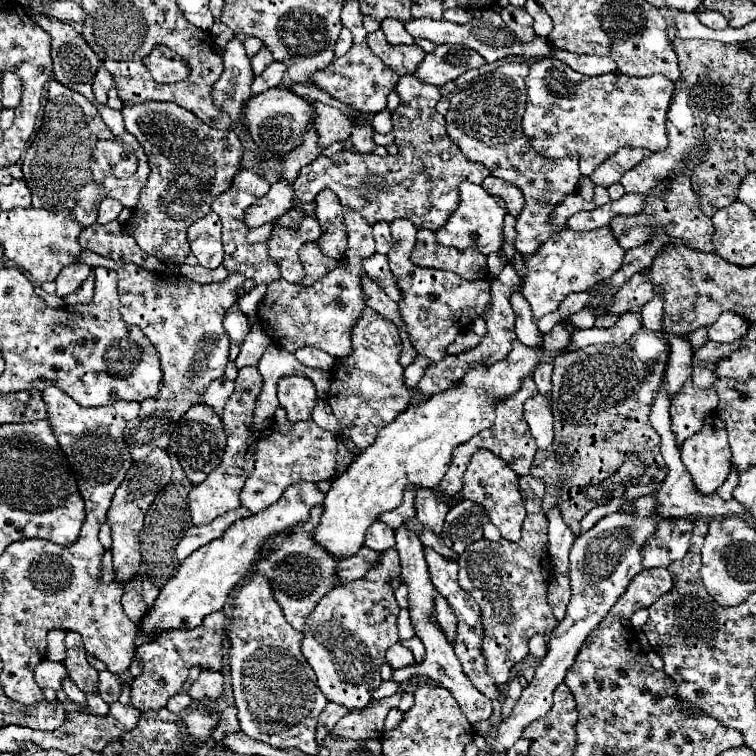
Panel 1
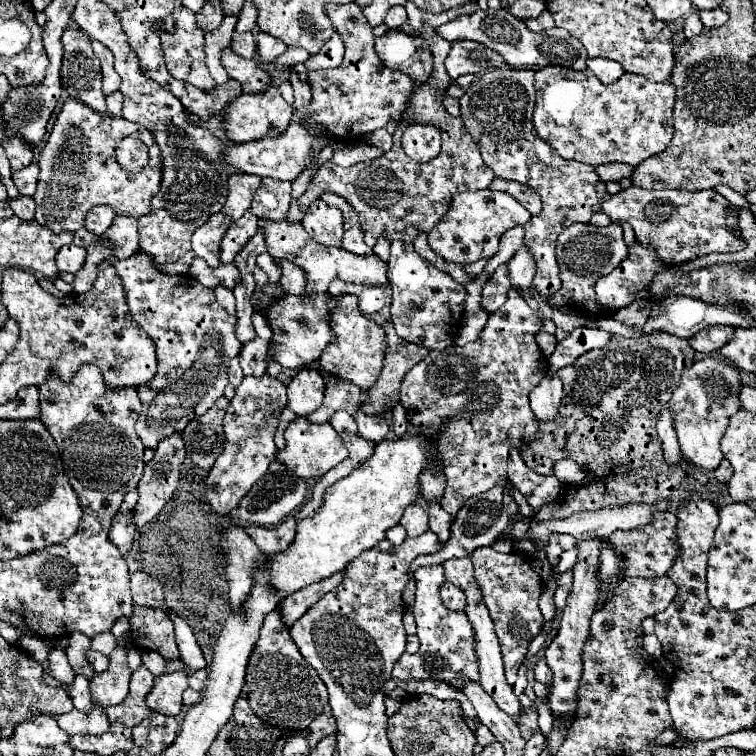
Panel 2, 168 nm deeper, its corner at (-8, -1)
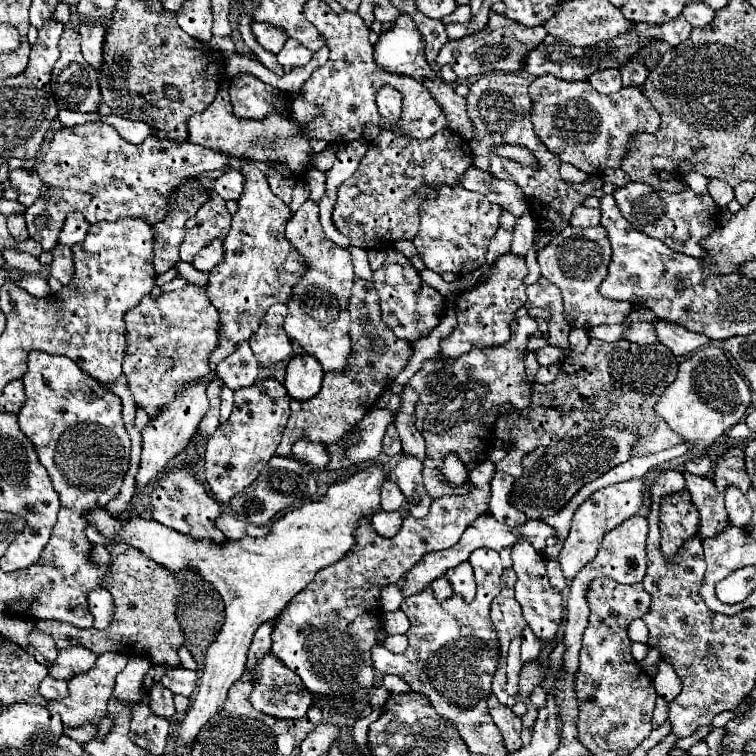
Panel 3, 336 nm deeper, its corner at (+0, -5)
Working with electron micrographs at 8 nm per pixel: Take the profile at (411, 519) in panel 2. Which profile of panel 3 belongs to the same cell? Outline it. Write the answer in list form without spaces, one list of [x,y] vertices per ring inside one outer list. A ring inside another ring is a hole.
[[[387,480],[387,482],[383,484],[383,490],[381,490],[381,508],[383,508],[385,512],[401,510],[405,516],[409,514],[409,504],[407,504],[407,500],[403,498],[399,486],[393,484],[391,480]]]

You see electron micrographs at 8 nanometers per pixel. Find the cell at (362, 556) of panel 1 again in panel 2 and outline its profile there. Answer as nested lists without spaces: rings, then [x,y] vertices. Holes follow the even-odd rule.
[[[333,574],[331,578],[305,586],[303,590],[297,590],[295,594],[287,596],[281,604],[281,618],[285,626],[291,626],[299,616],[303,616],[303,612],[307,612],[323,594],[335,590],[339,584],[343,582],[341,574]]]

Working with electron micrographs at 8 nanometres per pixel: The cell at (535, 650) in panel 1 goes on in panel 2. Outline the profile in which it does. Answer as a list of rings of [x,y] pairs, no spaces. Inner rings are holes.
[[[539,658],[539,662],[537,662],[537,666],[533,668],[533,672],[535,672],[535,680],[537,680],[537,682],[541,682],[541,684],[545,684],[545,686],[549,686],[549,684],[551,684],[553,672],[549,670],[549,666],[545,664],[545,660],[543,660],[543,658]]]

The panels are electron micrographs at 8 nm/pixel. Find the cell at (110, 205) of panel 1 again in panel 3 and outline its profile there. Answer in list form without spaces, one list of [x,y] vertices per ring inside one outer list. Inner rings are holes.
[[[71,212],[71,214],[67,216],[67,222],[65,222],[61,234],[59,234],[59,244],[69,244],[69,246],[73,246],[73,244],[77,244],[77,242],[83,242],[83,238],[85,238],[87,232],[89,232],[89,226],[91,226],[91,224],[87,222],[87,218],[85,218],[83,214]]]

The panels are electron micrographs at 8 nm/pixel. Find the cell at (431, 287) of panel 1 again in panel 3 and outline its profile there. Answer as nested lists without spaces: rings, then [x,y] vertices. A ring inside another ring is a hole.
[[[389,248],[387,258],[379,270],[373,272],[373,282],[381,298],[381,318],[383,324],[397,336],[409,342],[415,342],[427,336],[445,316],[445,298],[431,288],[421,274],[411,266],[401,252]]]

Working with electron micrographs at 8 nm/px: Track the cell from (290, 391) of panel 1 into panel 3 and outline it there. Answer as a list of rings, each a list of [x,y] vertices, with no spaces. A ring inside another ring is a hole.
[[[299,354],[287,366],[287,394],[297,402],[311,400],[321,388],[321,378],[323,370],[319,370],[319,362],[315,362],[315,358],[311,358],[309,354]]]

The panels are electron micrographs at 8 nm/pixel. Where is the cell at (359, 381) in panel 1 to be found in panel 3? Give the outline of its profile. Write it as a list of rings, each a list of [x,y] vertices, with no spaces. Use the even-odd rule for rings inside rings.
[[[305,200],[285,228],[287,238],[305,256],[309,266],[307,278],[295,284],[295,296],[289,302],[289,314],[285,322],[287,334],[295,340],[307,354],[317,358],[323,366],[323,372],[343,372],[347,368],[347,360],[353,354],[351,336],[349,336],[349,288],[353,286],[355,274],[351,266],[351,254],[345,248],[339,248],[335,242],[327,240],[319,222],[319,204],[313,200]]]

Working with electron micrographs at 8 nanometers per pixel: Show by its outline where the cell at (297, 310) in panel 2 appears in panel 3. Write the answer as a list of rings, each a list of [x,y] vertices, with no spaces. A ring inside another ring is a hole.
[[[275,304],[263,316],[259,330],[251,336],[249,344],[261,368],[273,368],[277,364],[285,364],[295,356],[293,340],[283,330],[287,306]]]

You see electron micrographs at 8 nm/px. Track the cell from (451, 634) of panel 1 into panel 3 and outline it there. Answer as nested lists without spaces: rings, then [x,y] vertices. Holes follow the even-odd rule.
[[[441,576],[441,578],[437,578],[433,584],[433,592],[435,592],[435,598],[439,600],[439,602],[445,602],[445,600],[449,600],[455,592],[453,592],[453,588],[451,588],[451,584],[447,582],[447,578],[445,576]]]

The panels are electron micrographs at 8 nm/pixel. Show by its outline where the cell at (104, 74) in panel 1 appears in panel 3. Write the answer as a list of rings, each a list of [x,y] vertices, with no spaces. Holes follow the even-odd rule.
[[[81,26],[79,34],[81,34],[81,52],[85,60],[99,72],[103,66],[103,30],[99,28],[91,30],[89,26]]]

